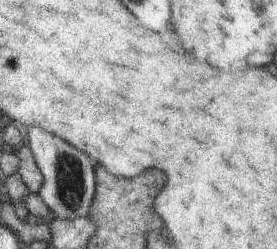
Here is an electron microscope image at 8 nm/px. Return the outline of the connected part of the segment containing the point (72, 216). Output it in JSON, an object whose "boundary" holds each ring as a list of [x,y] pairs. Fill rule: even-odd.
{"boundary":[[[28,128],[28,147],[32,150],[36,165],[43,175],[41,188],[38,190],[40,199],[61,220],[75,220],[87,216],[95,196],[95,171],[92,159],[88,159],[82,151],[72,147],[70,143],[54,137],[48,131]]]}

